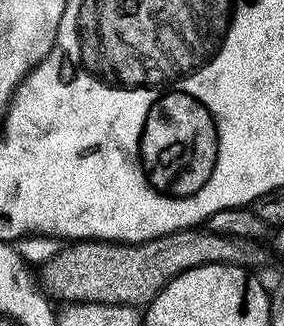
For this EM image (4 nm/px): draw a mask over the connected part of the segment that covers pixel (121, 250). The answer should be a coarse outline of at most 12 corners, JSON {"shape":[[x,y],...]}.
{"shape":[[200,227],[142,243],[81,240],[41,262],[64,303],[147,308],[210,263],[257,269],[257,240]]}

